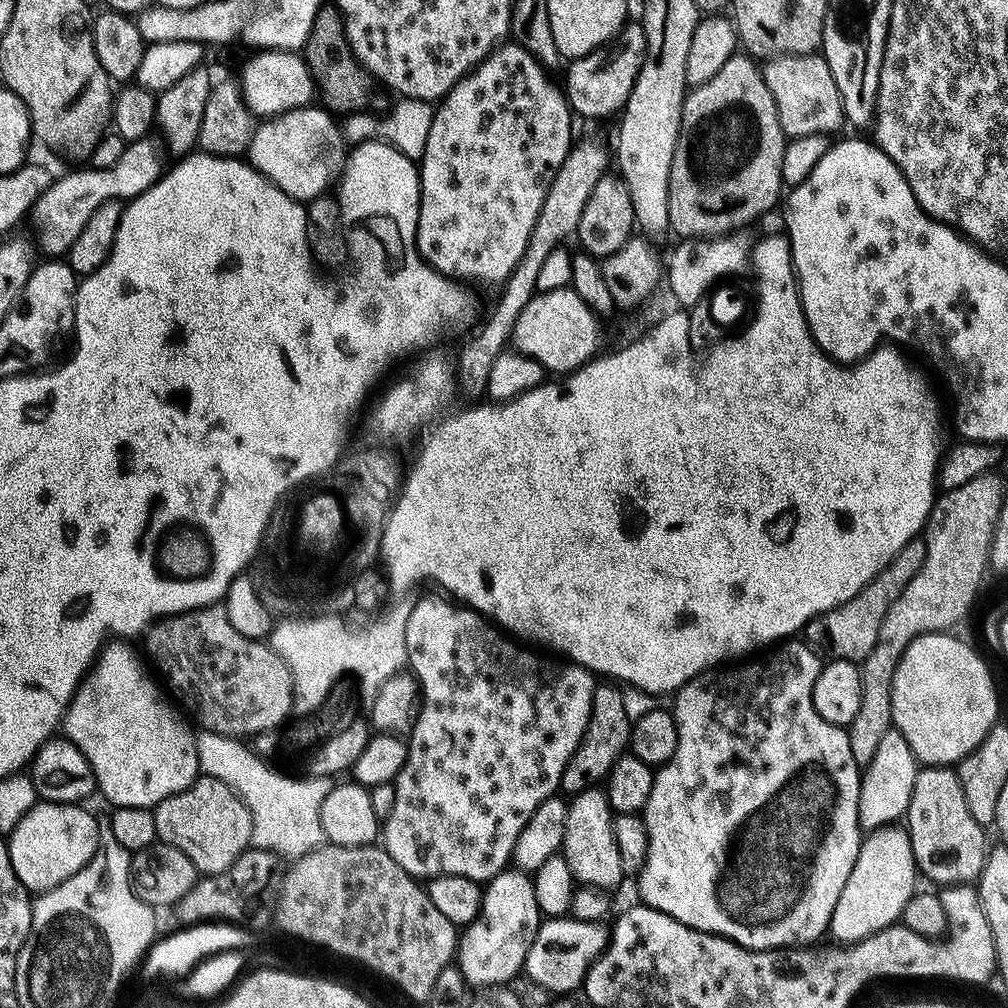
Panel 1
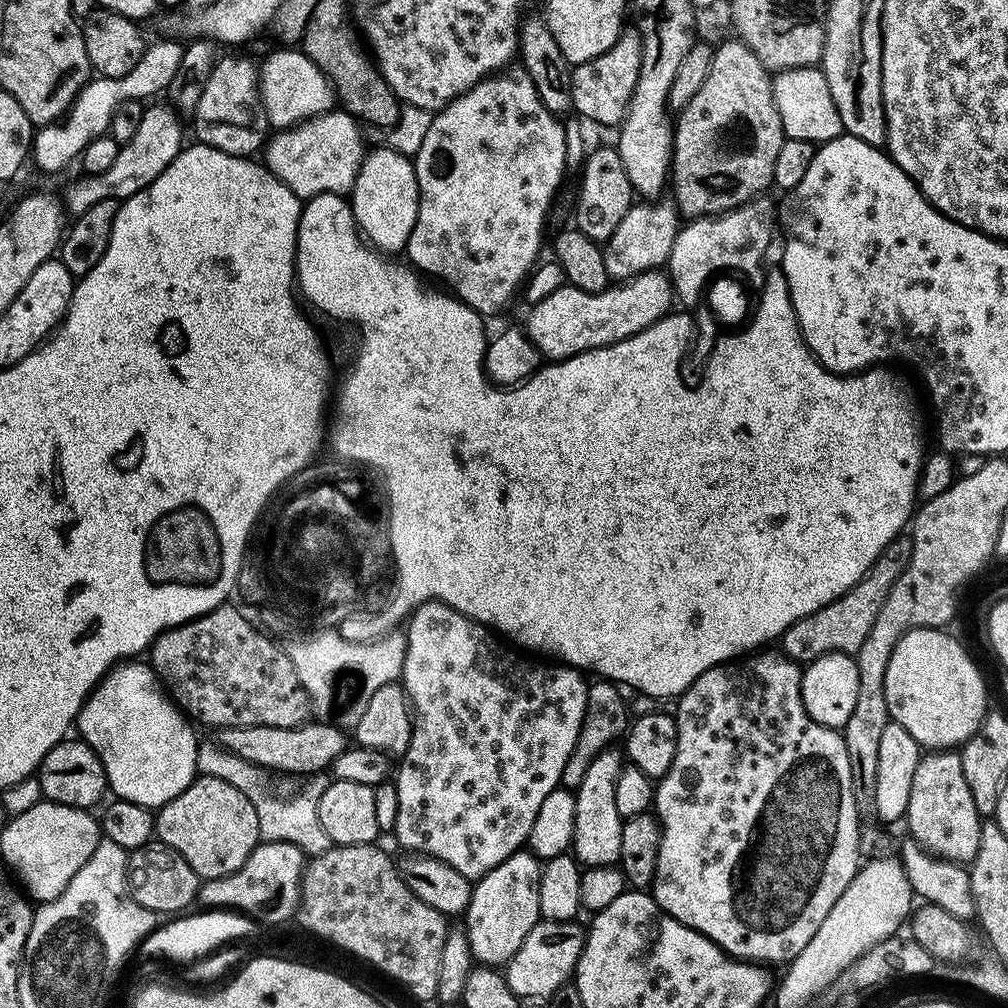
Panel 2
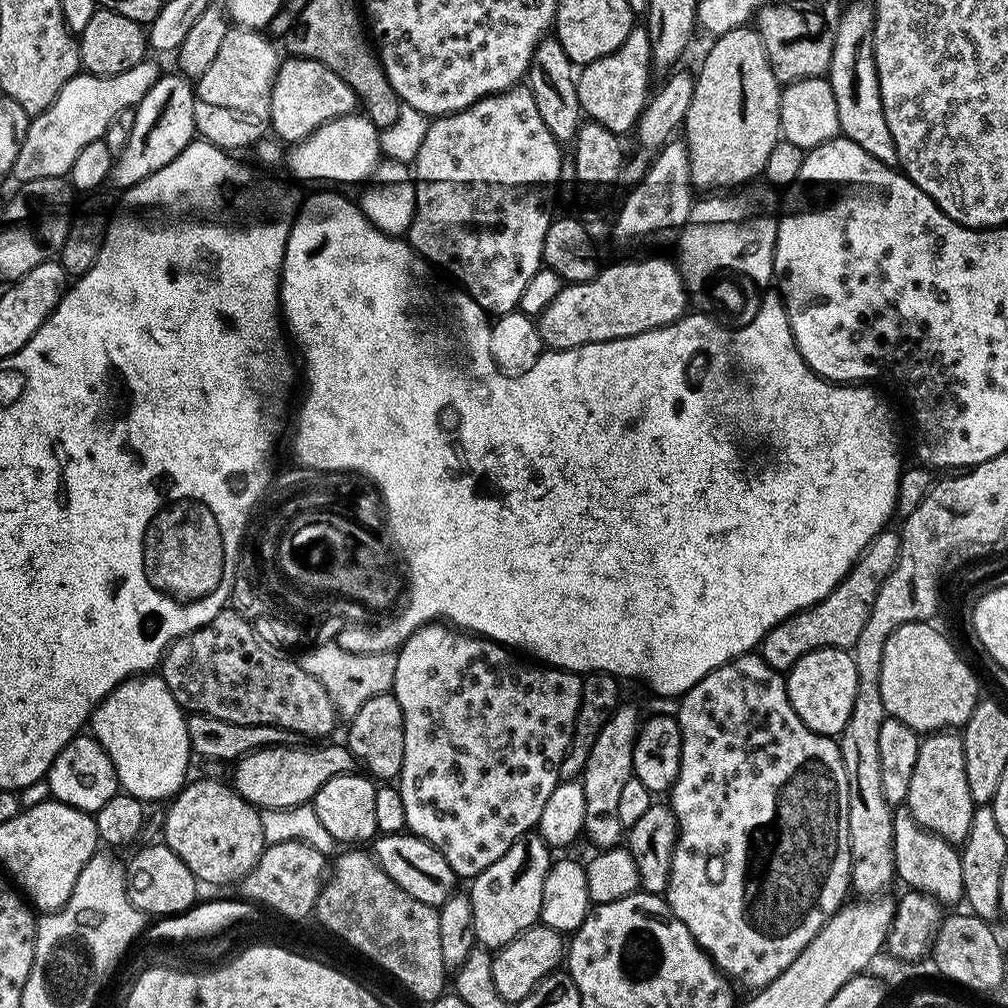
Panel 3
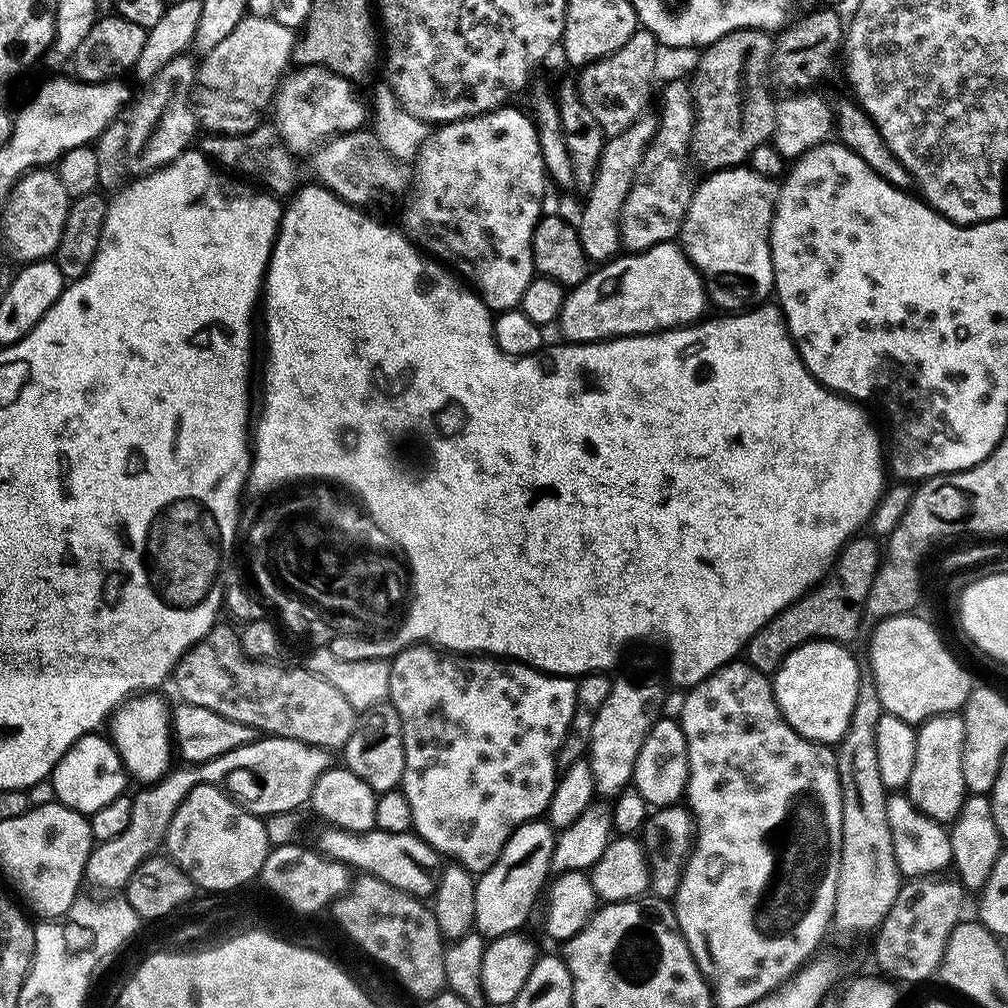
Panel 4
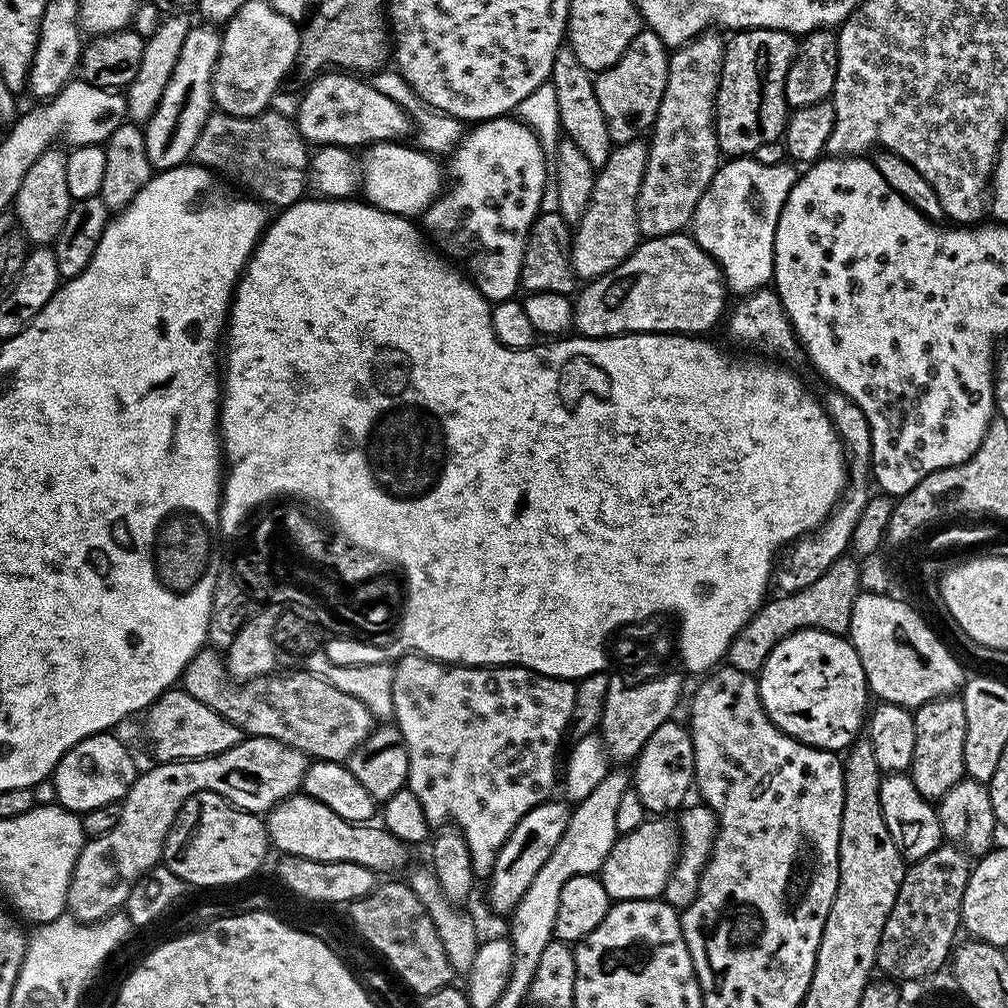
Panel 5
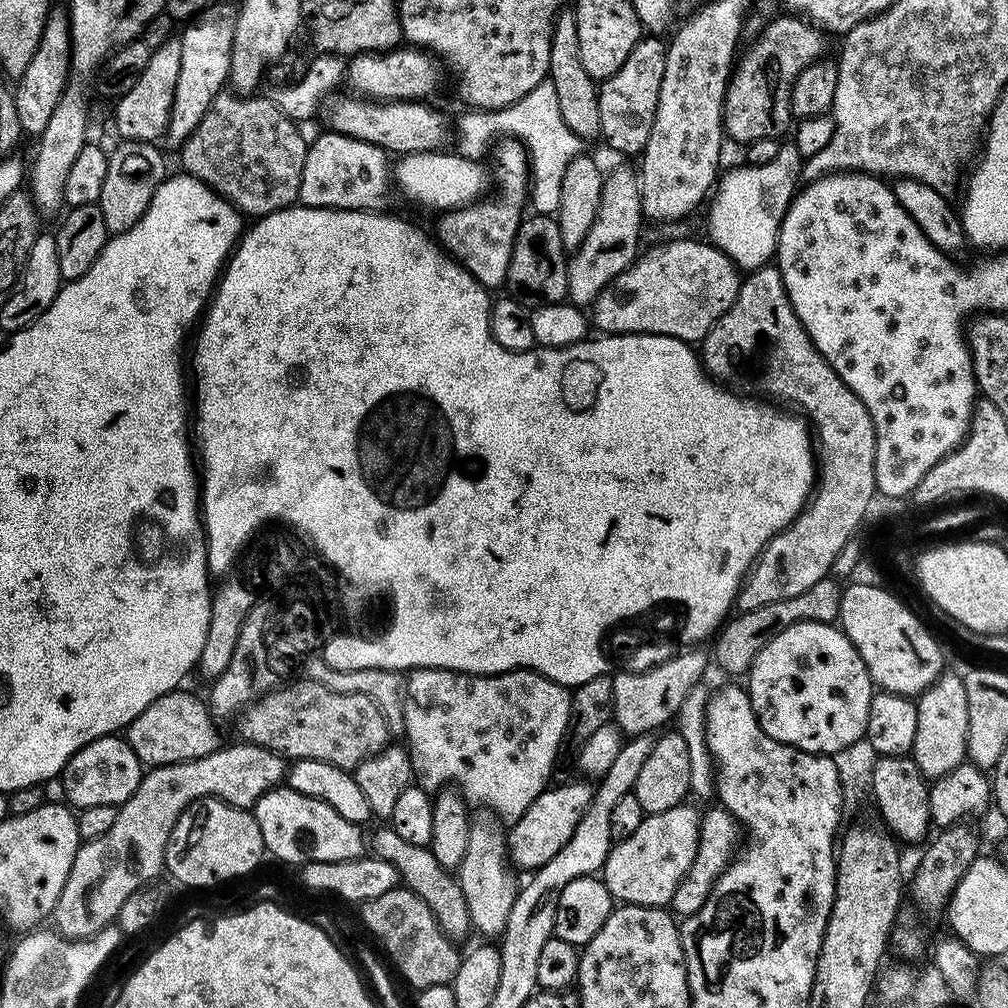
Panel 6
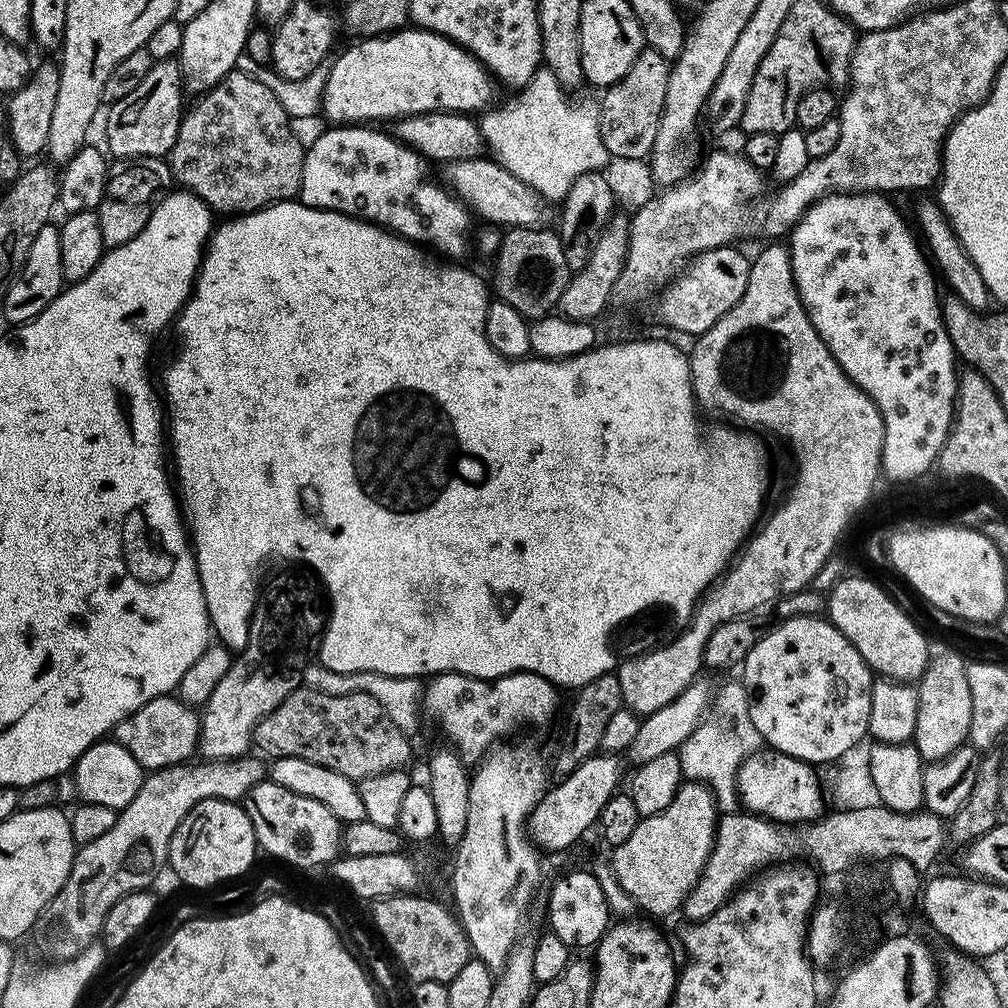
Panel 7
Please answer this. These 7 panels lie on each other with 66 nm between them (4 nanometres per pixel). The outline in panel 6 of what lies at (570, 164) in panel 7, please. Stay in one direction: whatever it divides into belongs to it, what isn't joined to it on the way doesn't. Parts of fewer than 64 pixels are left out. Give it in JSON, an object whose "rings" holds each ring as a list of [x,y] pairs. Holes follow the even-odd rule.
{"rings":[[[550,80],[540,83],[510,107],[471,109],[455,121],[452,138],[460,157],[481,161],[499,138],[519,140],[528,152],[530,206],[537,215],[555,215],[560,208],[562,177],[576,156],[583,153],[583,139],[565,124],[558,106],[557,91]]]}

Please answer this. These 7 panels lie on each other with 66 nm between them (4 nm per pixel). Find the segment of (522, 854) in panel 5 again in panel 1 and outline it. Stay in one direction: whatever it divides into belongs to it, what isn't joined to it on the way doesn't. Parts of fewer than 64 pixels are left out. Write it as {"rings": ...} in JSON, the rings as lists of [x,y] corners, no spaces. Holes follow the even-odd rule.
{"rings":[[[509,866],[487,881],[480,913],[463,929],[458,940],[458,967],[466,984],[476,990],[511,985],[512,979],[524,971],[526,954],[541,923],[542,913],[529,873]]]}

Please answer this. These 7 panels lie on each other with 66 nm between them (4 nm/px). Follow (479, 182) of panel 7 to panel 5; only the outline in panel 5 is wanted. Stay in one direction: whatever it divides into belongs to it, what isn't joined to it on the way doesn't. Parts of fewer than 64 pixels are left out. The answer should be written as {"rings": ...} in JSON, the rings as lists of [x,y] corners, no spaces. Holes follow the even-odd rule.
{"rings":[[[399,141],[369,145],[362,156],[362,194],[367,203],[398,216],[416,218],[433,203],[444,188],[444,170],[432,154]]]}

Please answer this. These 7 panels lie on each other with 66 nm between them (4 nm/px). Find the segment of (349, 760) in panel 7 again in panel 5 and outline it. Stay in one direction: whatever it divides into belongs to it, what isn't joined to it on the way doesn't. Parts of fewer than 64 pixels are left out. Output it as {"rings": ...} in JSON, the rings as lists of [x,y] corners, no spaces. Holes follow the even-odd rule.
{"rings":[[[212,646],[201,648],[198,654],[194,654],[192,661],[184,667],[182,687],[185,692],[198,698],[198,702],[206,702],[206,706],[218,710],[218,714],[234,722],[234,726],[238,726],[248,736],[274,738],[303,752],[313,761],[347,761],[348,756],[367,742],[374,731],[374,717],[371,710],[362,702],[358,702],[358,698],[338,690],[338,686],[323,680],[321,676],[316,676],[307,670],[288,670],[283,674],[259,676],[253,680],[237,682],[228,673],[225,657]]]}

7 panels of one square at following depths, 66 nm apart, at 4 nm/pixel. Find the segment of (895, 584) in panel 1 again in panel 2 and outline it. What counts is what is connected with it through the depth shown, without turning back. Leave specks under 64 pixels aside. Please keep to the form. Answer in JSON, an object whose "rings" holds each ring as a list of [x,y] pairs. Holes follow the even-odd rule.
{"rings":[[[897,538],[884,549],[877,560],[869,568],[866,575],[857,582],[845,596],[839,596],[824,608],[818,609],[813,616],[802,618],[791,624],[784,635],[779,637],[783,655],[790,660],[803,661],[803,656],[818,657],[825,652],[859,652],[862,642],[866,642],[866,634],[870,634],[870,626],[874,626],[874,618],[878,618],[878,610],[888,597],[888,591],[894,586],[908,565],[908,557],[912,554],[912,541],[908,538]]]}

